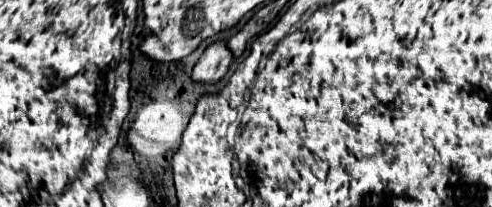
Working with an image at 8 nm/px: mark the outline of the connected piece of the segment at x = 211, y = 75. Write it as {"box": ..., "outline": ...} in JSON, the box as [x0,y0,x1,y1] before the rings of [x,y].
{"box":[191,41,233,85],"outline":[[[223,41],[213,43],[205,49],[205,53],[195,63],[191,81],[197,85],[215,85],[225,77],[231,61],[233,61],[233,57],[231,57],[227,45]]]}

